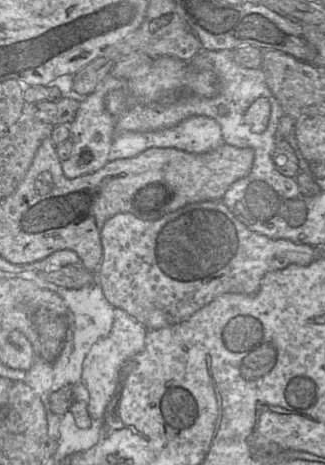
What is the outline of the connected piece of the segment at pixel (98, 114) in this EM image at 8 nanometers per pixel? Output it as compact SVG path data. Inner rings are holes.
M108 74L91 94L83 97L74 121L69 124L69 139L73 144L71 155L61 162L64 175L68 179L96 172L108 162L108 154L115 139L116 118L107 111L105 97L110 91L125 86L125 78L115 78Z

